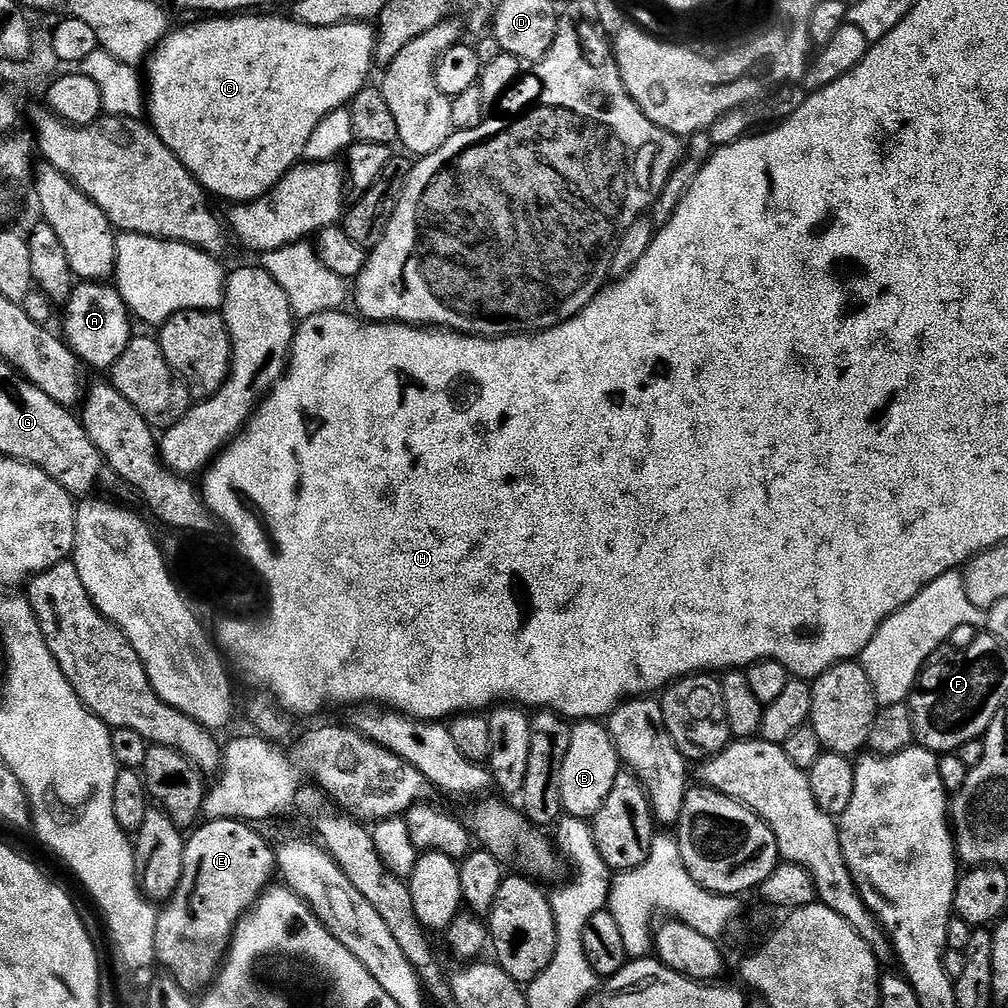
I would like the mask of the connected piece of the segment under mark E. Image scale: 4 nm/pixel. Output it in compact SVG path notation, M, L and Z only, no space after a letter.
M208 820L204 822L204 825L192 837L190 835L187 837L184 845L184 865L182 866L180 881L176 886L176 892L173 893L172 899L163 905L156 922L156 960L158 964L164 967L163 971L171 976L189 994L196 994L196 991L199 993L201 990L209 987L210 981L220 971L220 965L225 959L226 949L232 941L232 933L236 929L237 921L256 903L260 893L269 885L271 880L268 879L271 878L272 872L274 876L274 873L277 871L276 853L273 845L268 845L252 828L255 827L251 823L242 820Z

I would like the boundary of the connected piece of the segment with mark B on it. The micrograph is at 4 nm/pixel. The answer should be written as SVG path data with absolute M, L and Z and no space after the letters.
M581 720L571 725L568 744L558 760L556 786L560 794L560 807L569 816L591 818L602 806L614 778L622 770L622 761L612 744L607 727L596 720Z

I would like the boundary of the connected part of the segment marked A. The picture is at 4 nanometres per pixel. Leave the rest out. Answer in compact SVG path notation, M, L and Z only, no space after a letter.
M108 282L77 283L63 308L64 332L62 331L62 336L71 348L73 356L77 361L84 363L85 360L92 368L111 369L126 350L128 341L134 336L130 309L120 296L118 289Z

